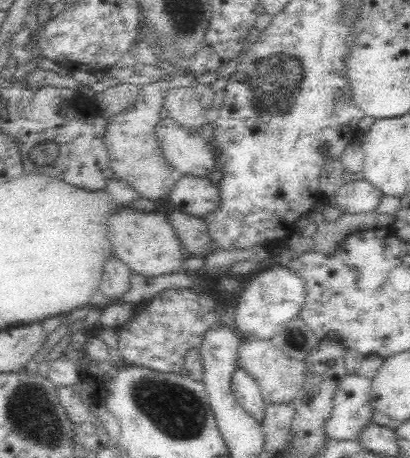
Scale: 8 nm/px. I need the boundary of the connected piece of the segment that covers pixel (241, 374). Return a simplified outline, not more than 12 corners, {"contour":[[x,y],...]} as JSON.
{"contour":[[238,366],[230,389],[240,407],[260,423],[266,414],[259,386]]}

